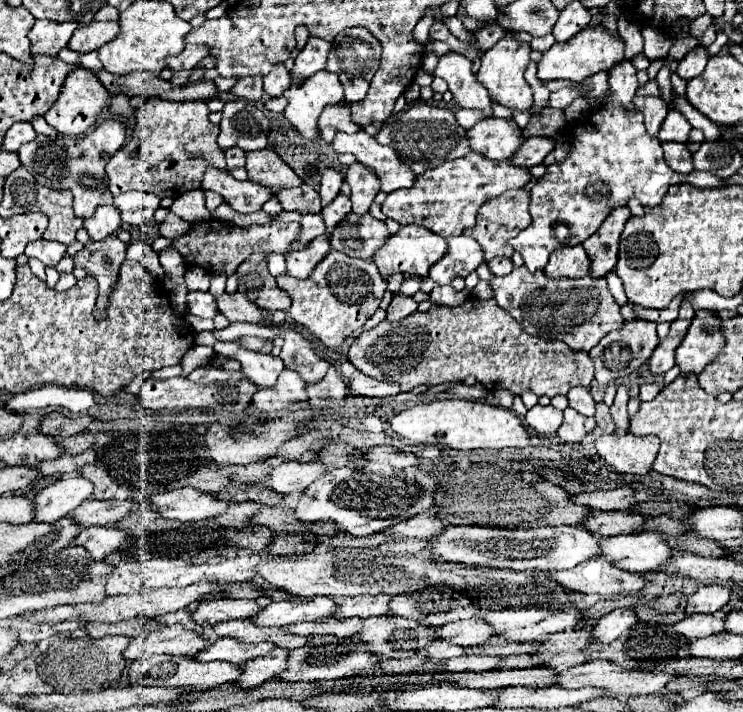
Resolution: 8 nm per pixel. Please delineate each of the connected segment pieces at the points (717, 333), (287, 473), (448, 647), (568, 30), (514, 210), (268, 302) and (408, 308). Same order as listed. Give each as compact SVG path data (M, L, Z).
M697 310L687 336L675 352L675 364L681 368L681 376L689 376L691 372L701 374L723 346L721 320L709 310Z
M283 462L271 470L265 484L279 494L303 492L311 482L315 482L323 474L327 474L327 470L319 462Z
M433 640L433 644L427 644L425 652L427 652L427 658L447 660L447 658L453 658L453 656L463 656L463 654L467 654L467 648L449 644L449 642L445 642L445 640Z
M573 2L571 6L563 8L561 14L559 14L559 20L553 28L553 36L557 42L567 42L569 38L573 38L575 34L579 34L591 20L591 14L589 10L579 4L579 2Z
M519 188L519 190L505 192L503 196L497 196L493 200L487 200L487 204L483 204L483 208L479 208L477 222L475 222L475 226L471 230L467 230L467 234L481 244L487 260L491 260L495 256L507 256L507 258L511 258L511 254L515 250L513 250L513 246L507 240L513 238L513 236L517 236L523 228L527 228L529 222L531 222L529 194L527 194L527 190Z
M253 254L247 262L237 268L239 292L247 294L259 308L265 310L289 310L291 298L283 292L275 278L267 270L267 256Z
M395 294L395 296L393 296L393 302L391 302L389 308L387 308L387 320L389 320L389 322L399 322L399 320L407 318L409 314L413 314L415 310L417 310L417 302L415 302L413 298Z

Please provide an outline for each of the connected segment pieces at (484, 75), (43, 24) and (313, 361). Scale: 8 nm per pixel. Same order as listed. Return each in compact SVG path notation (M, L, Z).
M511 32L503 40L499 40L491 50L481 54L481 68L477 72L477 80L489 90L493 102L507 106L509 110L521 110L521 112L533 106L533 92L523 78L523 72L529 62L529 54L531 54L529 44L517 42Z
M37 20L33 28L29 30L29 40L31 40L31 52L33 54L47 54L47 56L57 56L61 48L67 46L71 34L77 30L79 24L73 22L51 22L51 20Z
M291 328L285 330L285 344L279 358L285 362L285 368L299 372L307 384L317 384L329 370L329 362L321 360L311 344Z

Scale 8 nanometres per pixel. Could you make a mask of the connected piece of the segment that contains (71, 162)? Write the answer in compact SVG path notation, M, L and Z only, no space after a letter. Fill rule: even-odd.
M105 120L89 134L75 136L75 138L57 136L57 140L51 144L43 144L43 136L37 136L37 140L23 144L17 154L21 164L27 168L27 172L35 176L39 184L55 190L71 190L75 216L91 218L97 206L113 204L113 194L103 184L107 176L105 166L115 156L115 152L123 146L123 142L125 142L125 124L121 120Z

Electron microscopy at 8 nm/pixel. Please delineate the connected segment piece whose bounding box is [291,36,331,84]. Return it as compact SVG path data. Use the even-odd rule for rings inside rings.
M311 36L307 46L295 58L295 66L291 70L291 78L295 80L295 84L301 84L303 80L313 76L315 72L323 70L329 50L331 50L331 44L327 40Z

